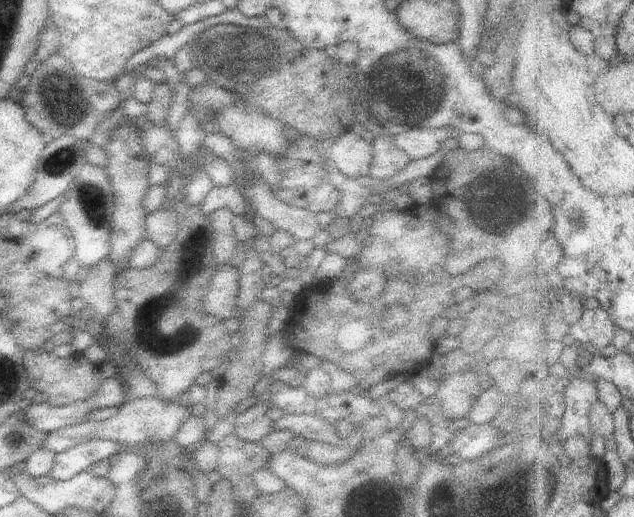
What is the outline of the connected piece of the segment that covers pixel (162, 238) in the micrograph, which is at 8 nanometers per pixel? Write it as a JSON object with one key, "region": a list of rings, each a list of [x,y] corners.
{"region":[[[162,207],[154,211],[152,215],[147,215],[146,219],[146,239],[149,239],[154,245],[168,247],[174,241],[178,225],[176,225],[176,210],[174,207]]]}

